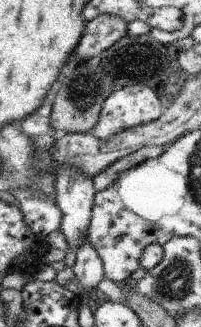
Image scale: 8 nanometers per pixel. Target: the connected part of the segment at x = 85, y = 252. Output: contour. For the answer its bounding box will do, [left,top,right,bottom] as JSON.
[71,240,104,302]

